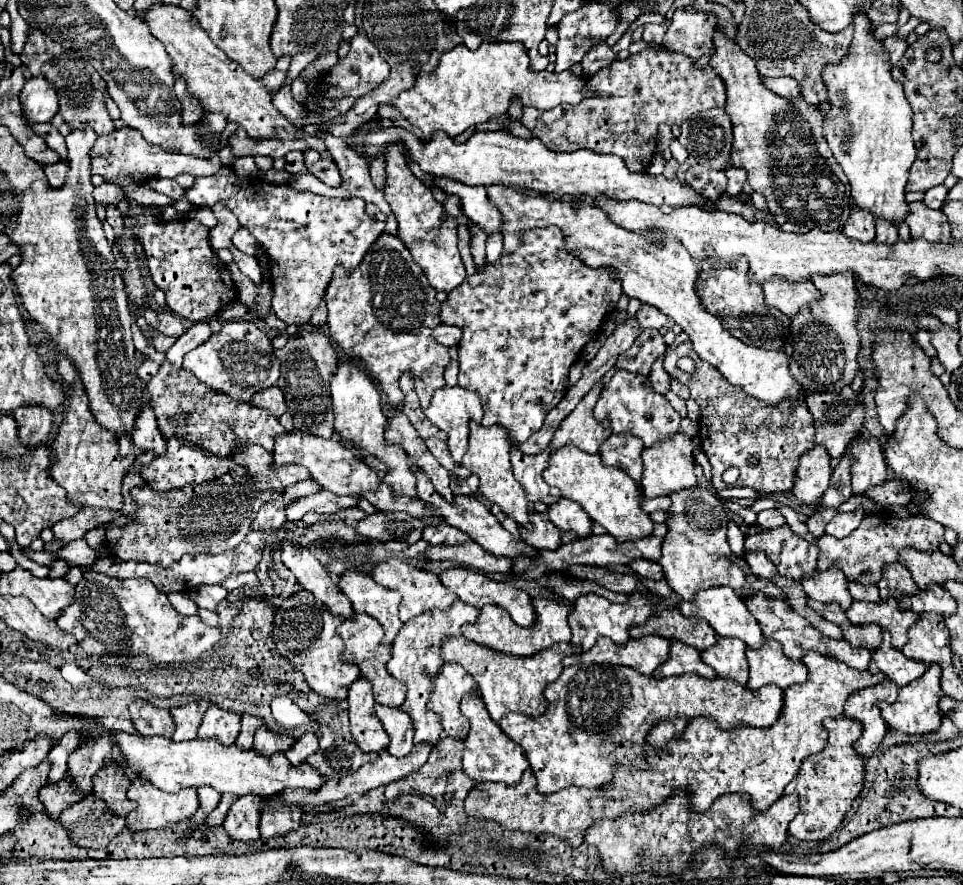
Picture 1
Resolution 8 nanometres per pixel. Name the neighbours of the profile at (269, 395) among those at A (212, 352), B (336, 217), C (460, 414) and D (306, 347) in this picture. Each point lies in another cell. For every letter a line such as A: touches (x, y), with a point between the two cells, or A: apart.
A: touches (260, 390)
B: apart
C: apart
D: touches (283, 395)

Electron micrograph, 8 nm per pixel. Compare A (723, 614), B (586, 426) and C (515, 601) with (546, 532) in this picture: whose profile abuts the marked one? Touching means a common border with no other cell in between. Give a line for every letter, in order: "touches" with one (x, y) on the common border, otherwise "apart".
A: apart
B: apart
C: apart

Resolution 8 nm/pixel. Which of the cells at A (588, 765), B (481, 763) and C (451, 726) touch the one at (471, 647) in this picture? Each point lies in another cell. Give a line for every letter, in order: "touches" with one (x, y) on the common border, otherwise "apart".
A: touches (543, 697)
B: touches (486, 706)
C: touches (464, 670)

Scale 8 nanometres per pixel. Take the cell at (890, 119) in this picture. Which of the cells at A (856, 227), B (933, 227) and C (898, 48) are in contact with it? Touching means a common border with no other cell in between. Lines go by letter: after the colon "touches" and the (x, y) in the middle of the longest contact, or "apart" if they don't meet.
A: touches (866, 210)
B: touches (907, 211)
C: touches (887, 52)

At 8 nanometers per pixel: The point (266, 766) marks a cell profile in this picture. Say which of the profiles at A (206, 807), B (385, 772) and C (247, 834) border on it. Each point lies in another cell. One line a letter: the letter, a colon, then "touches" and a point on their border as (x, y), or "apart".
A: touches (210, 786)
B: touches (303, 787)
C: touches (253, 793)

